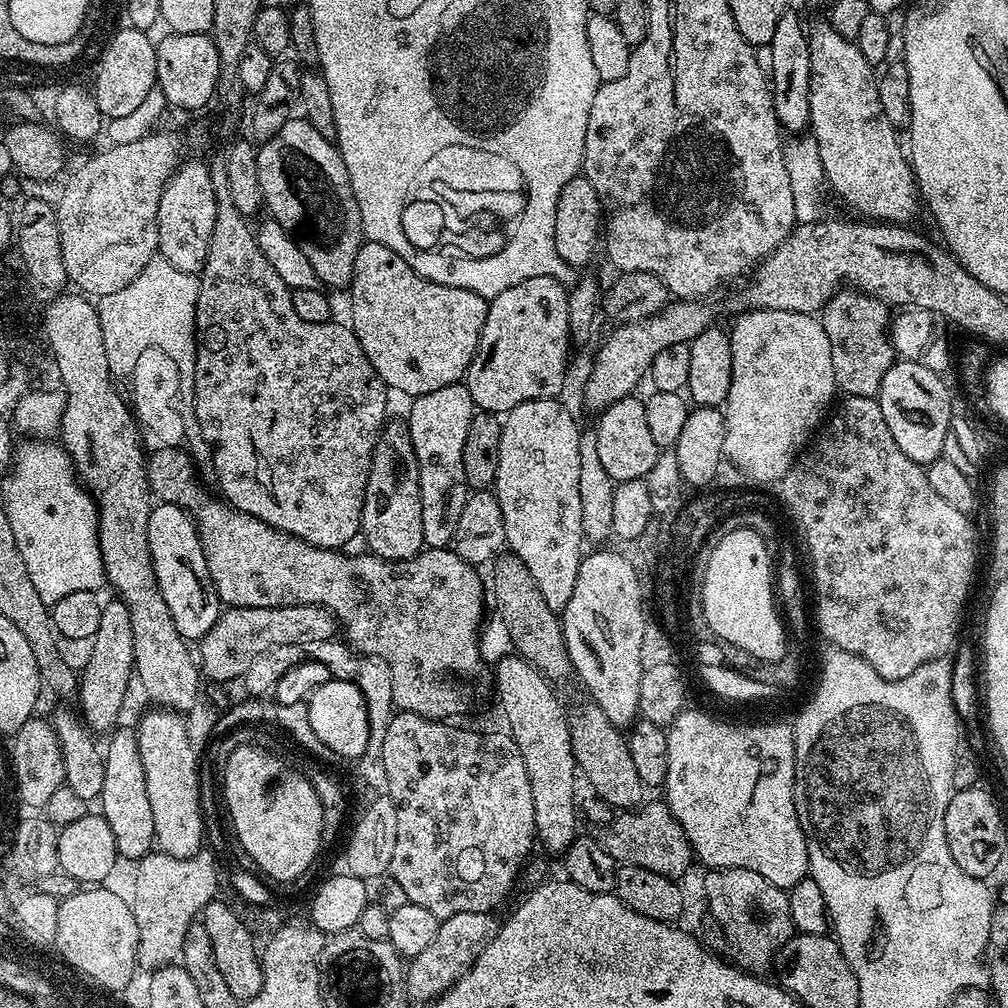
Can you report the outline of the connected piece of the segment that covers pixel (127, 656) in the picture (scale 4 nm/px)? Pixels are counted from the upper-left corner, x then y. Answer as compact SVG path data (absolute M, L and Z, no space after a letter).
M112 598L109 604L108 601L101 603L100 609L102 618L90 641L92 649L84 664L84 673L81 671L78 676L78 701L80 700L80 708L84 711L83 723L97 733L107 733L117 723L115 720L124 708L128 683L133 683L134 680L134 630L130 622L130 610L126 610L123 600Z

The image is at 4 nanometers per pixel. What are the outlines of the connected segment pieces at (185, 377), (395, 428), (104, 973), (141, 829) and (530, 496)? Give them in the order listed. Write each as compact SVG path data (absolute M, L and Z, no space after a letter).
M157 252L142 272L118 292L99 297L97 312L102 325L107 364L113 377L131 377L137 359L148 349L165 352L178 366L183 390L196 387L196 308L200 279L195 273L179 270Z
M385 423L372 451L370 478L366 484L360 527L366 534L368 552L384 560L409 560L425 547L422 538L420 467L407 423Z
M80 886L74 894L59 897L58 906L58 934L54 951L64 959L67 967L76 965L76 968L84 968L89 975L96 976L96 983L106 984L108 987L118 988L126 980L128 975L137 973L136 959L133 953L138 954L138 925L132 913L132 905L124 900L116 892L104 888L108 886Z
M131 727L119 728L107 737L108 748L106 744L103 749L106 782L102 782L98 807L114 834L117 853L136 862L153 851L154 810L150 806L150 794L146 794L146 770L142 766L142 754L138 752L136 733Z
M556 398L522 402L510 409L500 425L502 442L498 446L498 474L494 485L498 506L502 506L502 526L506 526L507 547L510 549L511 555L517 556L526 566L526 570L530 570L530 575L534 578L534 583L538 585L538 590L542 590L542 598L546 598L546 606L550 606L550 610L554 610L557 614L563 613L566 602L570 602L570 594L574 594L574 582L578 582L578 570L582 559L580 547L586 544L584 523L582 522L582 498L578 494L578 473L580 473L582 463L582 454L580 453L582 428L581 425L576 425L576 422L578 422L577 417L568 413L563 403Z

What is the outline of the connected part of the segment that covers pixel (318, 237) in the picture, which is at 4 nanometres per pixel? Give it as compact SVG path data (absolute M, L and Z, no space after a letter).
M291 118L286 121L280 130L273 137L263 141L256 149L257 154L257 178L261 183L261 194L263 196L263 207L266 209L267 215L271 219L277 220L281 226L288 231L289 236L295 240L296 244L302 250L302 254L306 254L306 258L310 262L310 266L314 266L314 274L318 274L321 285L325 289L332 288L351 289L352 279L354 278L354 258L358 258L358 250L360 245L365 243L364 231L362 230L362 214L358 210L358 202L354 198L354 190L350 186L350 174L346 170L346 162L342 162L342 154L335 143L326 138L322 138L322 134L318 134L318 130L314 130L312 123L303 118Z

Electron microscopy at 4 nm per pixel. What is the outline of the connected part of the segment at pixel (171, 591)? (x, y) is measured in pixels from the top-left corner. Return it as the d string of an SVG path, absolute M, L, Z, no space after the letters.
M157 503L148 523L150 558L154 562L154 578L158 578L158 590L170 609L170 618L178 626L178 634L189 642L198 642L218 622L222 611L220 595L210 578L210 566L202 550L196 521L177 504Z

